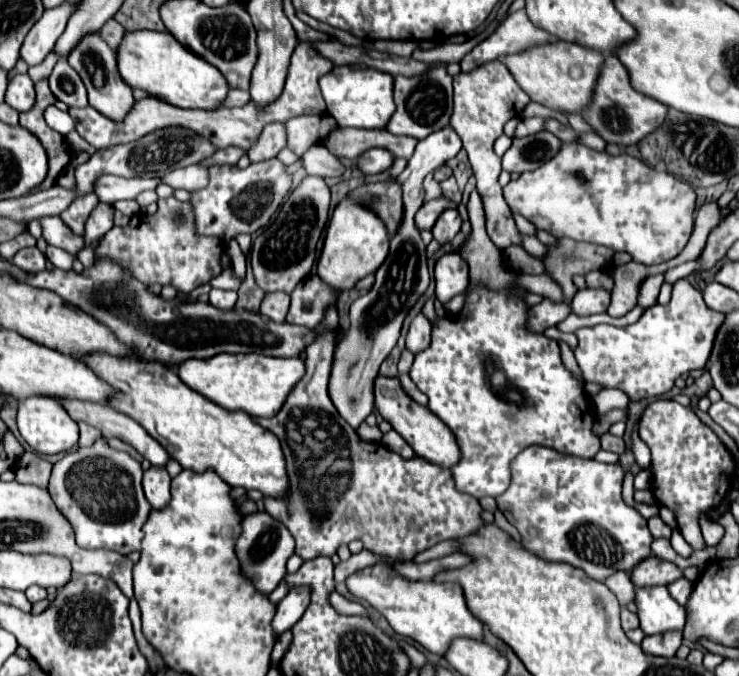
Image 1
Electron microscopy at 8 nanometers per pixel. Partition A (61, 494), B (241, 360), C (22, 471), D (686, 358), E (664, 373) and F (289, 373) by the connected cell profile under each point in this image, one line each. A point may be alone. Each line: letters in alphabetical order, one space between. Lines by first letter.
A
B F
C
D E

